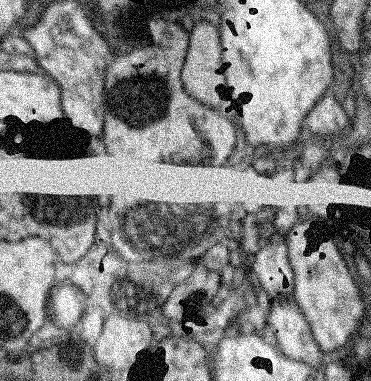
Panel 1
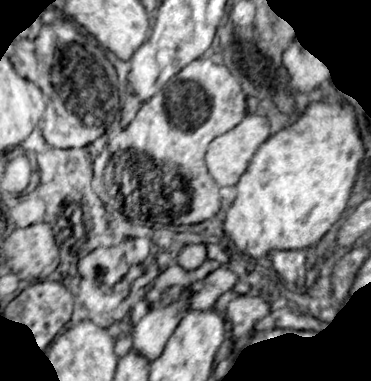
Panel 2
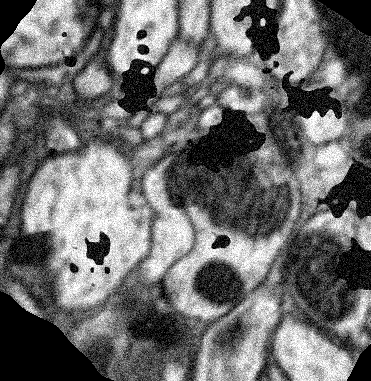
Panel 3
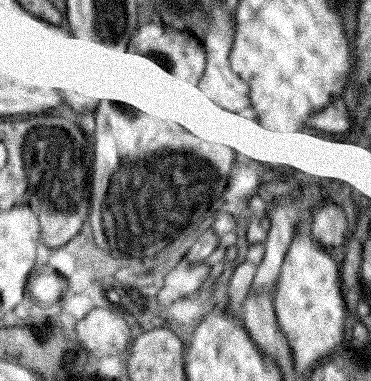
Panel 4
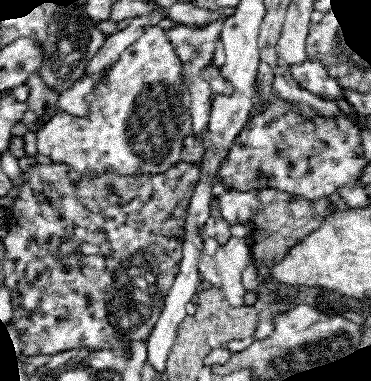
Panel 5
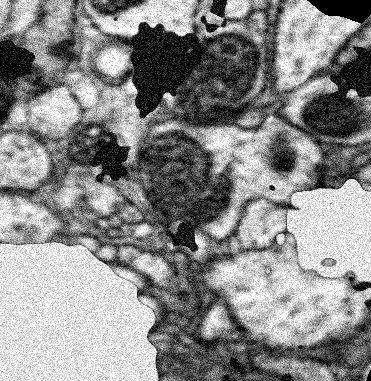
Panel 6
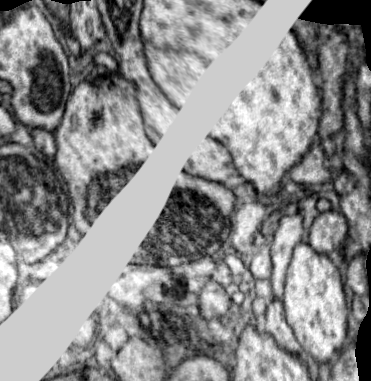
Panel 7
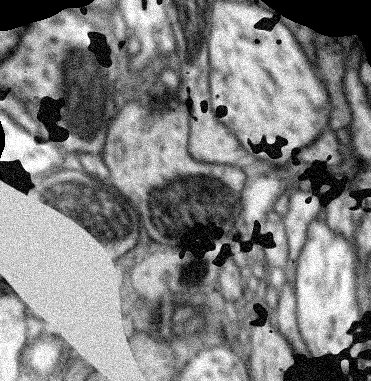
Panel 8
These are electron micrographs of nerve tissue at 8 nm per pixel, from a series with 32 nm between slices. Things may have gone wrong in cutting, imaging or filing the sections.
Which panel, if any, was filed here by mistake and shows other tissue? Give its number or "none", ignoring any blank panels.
5

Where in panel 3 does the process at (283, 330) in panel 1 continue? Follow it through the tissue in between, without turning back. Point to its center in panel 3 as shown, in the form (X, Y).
(194, 2)

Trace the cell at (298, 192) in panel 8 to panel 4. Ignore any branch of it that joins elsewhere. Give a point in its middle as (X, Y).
(284, 222)

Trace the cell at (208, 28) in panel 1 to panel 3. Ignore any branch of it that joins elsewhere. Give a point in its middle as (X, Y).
(173, 232)

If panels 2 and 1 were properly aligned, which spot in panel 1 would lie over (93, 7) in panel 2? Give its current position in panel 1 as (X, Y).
(8, 107)

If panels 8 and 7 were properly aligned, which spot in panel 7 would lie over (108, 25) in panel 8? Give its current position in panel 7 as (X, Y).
(60, 27)

